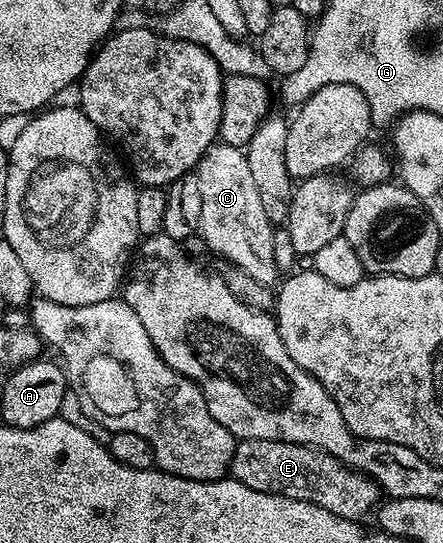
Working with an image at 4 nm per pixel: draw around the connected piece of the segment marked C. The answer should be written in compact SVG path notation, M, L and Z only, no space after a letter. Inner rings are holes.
M213 143L203 154L198 162L195 175L199 182L199 194L203 194L203 214L201 215L200 239L205 239L205 244L217 256L222 256L226 265L247 270L255 282L263 282L270 286L276 285L279 273L275 264L272 236L275 226L270 223L267 214L263 211L263 202L259 199L259 189L255 186L251 169L247 167L247 158L242 149L223 144Z

